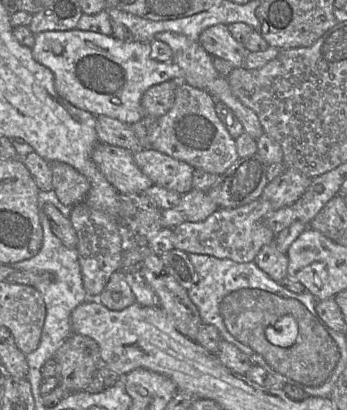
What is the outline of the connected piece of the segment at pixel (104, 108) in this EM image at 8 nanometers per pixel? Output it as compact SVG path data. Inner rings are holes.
M41 32L35 35L31 51L33 59L53 73L55 89L63 99L94 116L105 115L128 125L143 117L141 98L146 90L165 81L184 79L176 63L152 59L148 43L125 42L98 32ZM86 41L95 46L87 46Z

